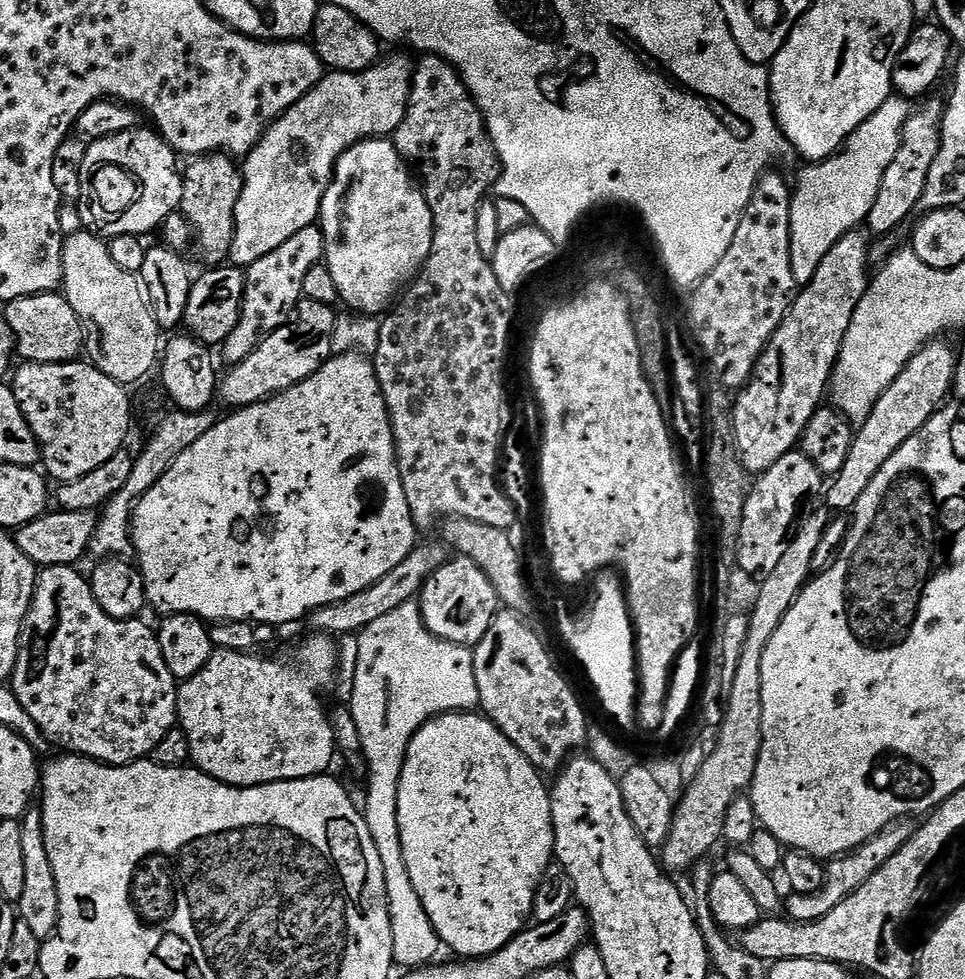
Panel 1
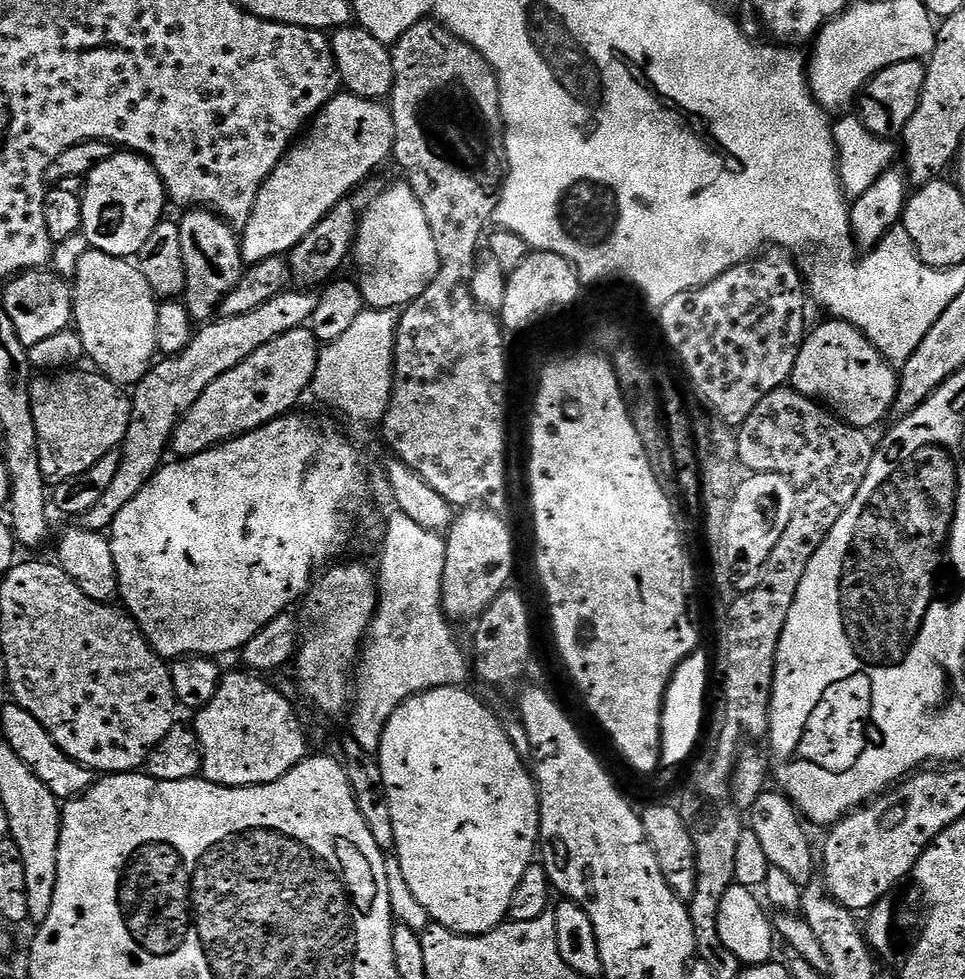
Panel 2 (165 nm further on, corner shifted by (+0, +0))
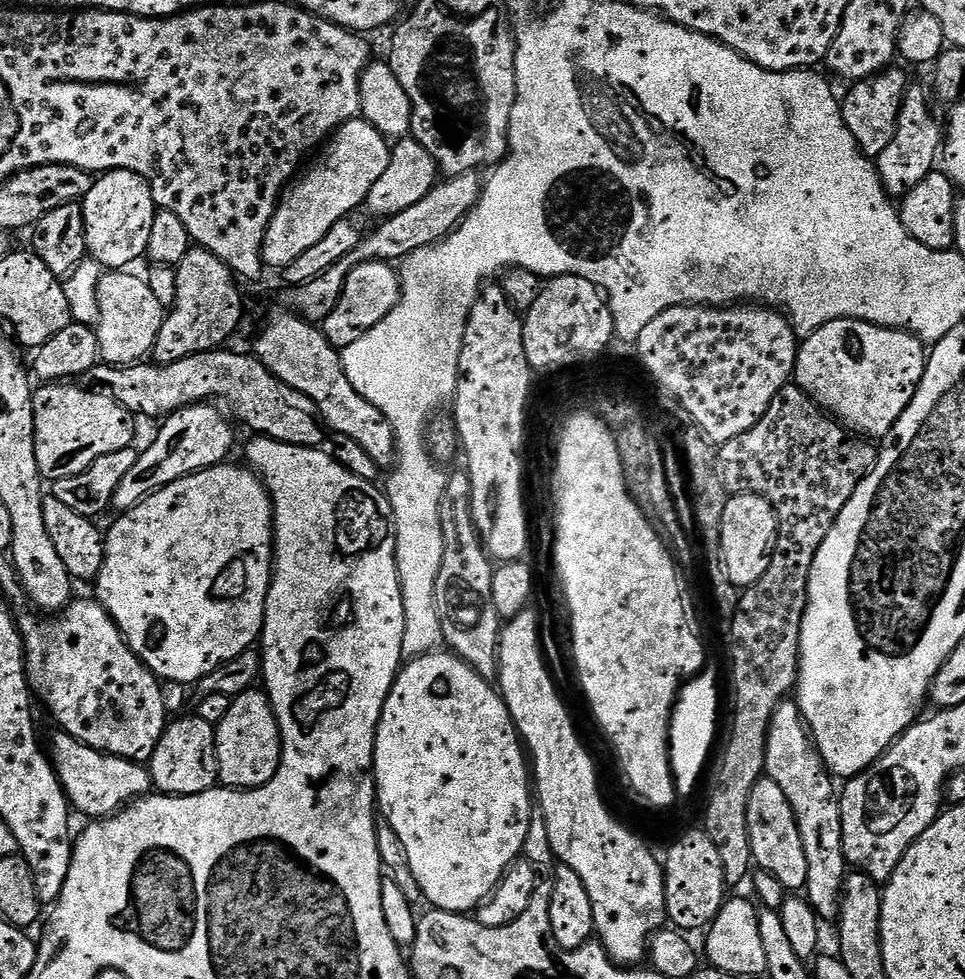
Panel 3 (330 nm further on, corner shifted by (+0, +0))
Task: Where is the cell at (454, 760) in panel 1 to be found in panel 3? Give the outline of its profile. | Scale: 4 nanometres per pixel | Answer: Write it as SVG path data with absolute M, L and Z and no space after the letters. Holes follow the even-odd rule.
M451 650L427 652L424 656L409 659L401 667L384 703L376 727L376 749L372 770L376 774L379 815L391 826L394 834L402 838L402 846L406 846L406 858L410 858L410 870L414 870L414 878L418 878L418 886L422 886L425 901L433 909L442 912L468 914L479 908L500 885L501 876L523 853L520 851L523 850L524 843L528 840L528 831L532 828L532 808L534 812L534 792L530 787L530 764L526 759L526 748L520 733L516 731L516 724L512 721L504 697L489 681L482 679L465 660L461 660Z

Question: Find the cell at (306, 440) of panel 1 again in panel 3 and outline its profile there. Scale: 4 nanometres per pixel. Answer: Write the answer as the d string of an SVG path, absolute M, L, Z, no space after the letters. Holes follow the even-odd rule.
M233 462L215 464L201 472L178 478L170 482L170 486L159 488L142 502L135 504L128 512L121 512L115 518L112 529L107 529L104 542L104 561L102 570L96 575L94 587L95 599L114 618L118 630L126 638L130 650L138 654L138 658L161 681L169 680L172 684L188 684L194 686L210 670L218 670L222 662L230 662L230 658L238 658L238 654L249 651L252 644L261 639L264 630L264 611L266 598L272 585L272 565L274 563L274 541L272 539L272 498L260 477L251 467L239 468Z

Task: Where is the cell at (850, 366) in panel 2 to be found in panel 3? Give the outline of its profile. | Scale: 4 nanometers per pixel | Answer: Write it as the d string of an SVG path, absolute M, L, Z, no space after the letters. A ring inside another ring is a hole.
M835 320L803 337L796 353L794 383L849 432L861 438L883 438L894 422L898 422L906 406L910 406L916 387L924 376L925 363L926 345L910 332L880 328L865 320Z

